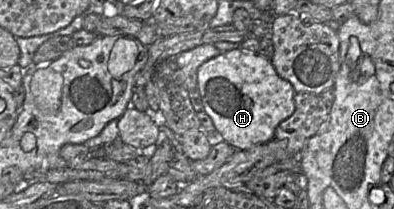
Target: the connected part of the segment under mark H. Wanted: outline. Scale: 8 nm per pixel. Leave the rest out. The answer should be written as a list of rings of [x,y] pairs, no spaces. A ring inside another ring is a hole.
[[[243,49],[222,52],[198,68],[197,80],[206,113],[223,140],[237,150],[271,141],[276,127],[295,110],[292,84],[282,79],[271,60],[259,53]]]

